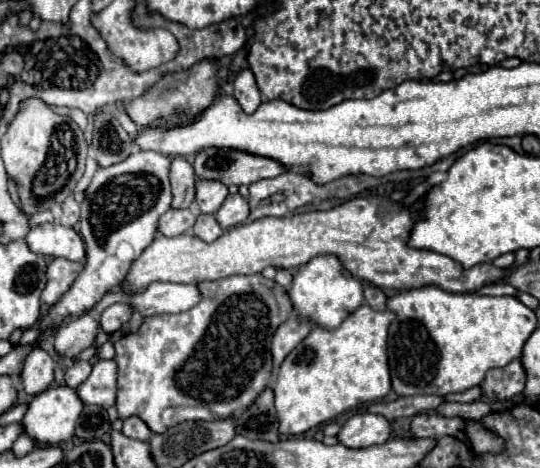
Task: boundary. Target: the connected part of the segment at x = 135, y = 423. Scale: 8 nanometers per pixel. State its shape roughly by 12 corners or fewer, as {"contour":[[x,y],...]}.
{"contour":[[139,417],[123,421],[123,433],[149,441],[153,431]]}

